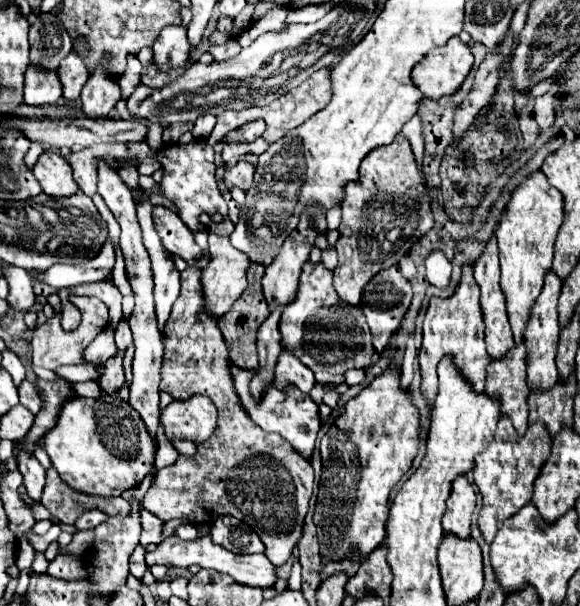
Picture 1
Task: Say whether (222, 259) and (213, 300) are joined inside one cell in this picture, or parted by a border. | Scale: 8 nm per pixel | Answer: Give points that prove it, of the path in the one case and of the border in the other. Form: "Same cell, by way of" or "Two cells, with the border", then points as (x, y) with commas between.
Same cell, by way of (215, 280)

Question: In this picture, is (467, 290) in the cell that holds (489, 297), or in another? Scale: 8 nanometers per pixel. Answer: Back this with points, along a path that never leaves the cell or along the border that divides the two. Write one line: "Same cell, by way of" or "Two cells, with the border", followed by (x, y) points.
Two cells, with the border (473, 267), (473, 275), (476, 279), (476, 284), (478, 284), (478, 286), (480, 287), (480, 310), (485, 324), (486, 350), (488, 351), (491, 360)

